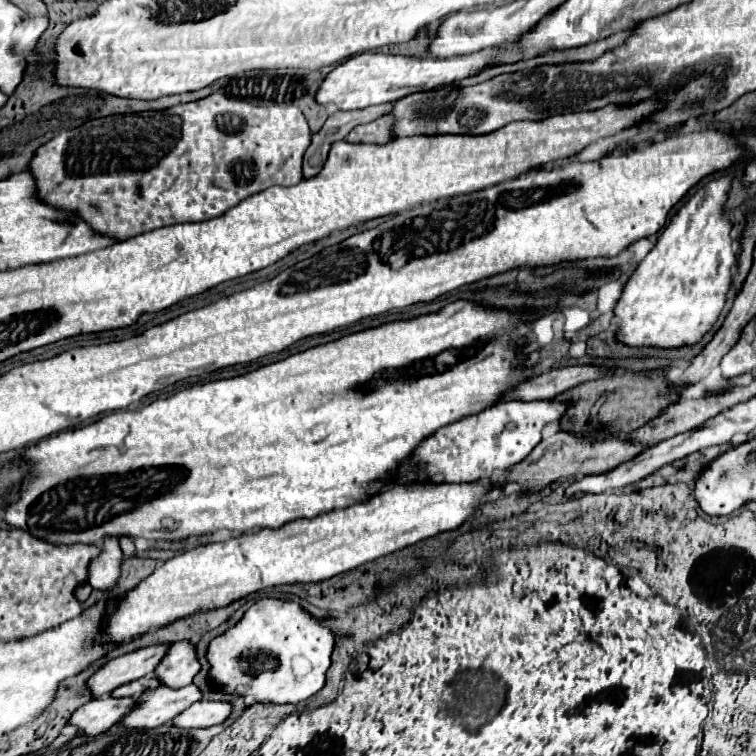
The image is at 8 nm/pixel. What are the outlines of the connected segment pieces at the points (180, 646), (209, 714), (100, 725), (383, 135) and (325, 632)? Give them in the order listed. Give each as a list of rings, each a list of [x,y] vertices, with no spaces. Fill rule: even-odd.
[[[182,640],[170,646],[168,654],[164,656],[164,662],[160,662],[154,674],[160,678],[162,684],[170,688],[182,688],[192,682],[200,668],[202,664],[198,660],[196,644],[192,640]]]
[[[200,700],[184,710],[184,714],[178,714],[172,722],[180,728],[208,728],[222,724],[230,714],[232,704],[226,700]]]
[[[94,698],[72,714],[70,724],[84,730],[88,736],[96,736],[116,726],[126,714],[134,710],[134,706],[134,698]]]
[[[382,116],[370,124],[362,124],[356,126],[348,136],[346,142],[362,142],[362,144],[384,144],[390,142],[390,126],[392,126],[394,118],[392,116]]]
[[[262,598],[244,612],[236,626],[210,642],[210,680],[224,692],[250,694],[256,702],[296,704],[324,686],[334,644],[336,632],[306,612],[296,600]]]

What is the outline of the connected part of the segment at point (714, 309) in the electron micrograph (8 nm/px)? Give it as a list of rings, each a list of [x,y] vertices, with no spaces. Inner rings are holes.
[[[730,172],[720,174],[706,182],[702,188],[680,206],[672,216],[670,224],[662,230],[656,246],[638,264],[634,274],[628,278],[624,292],[614,308],[614,314],[622,320],[618,338],[628,346],[658,346],[658,348],[678,348],[682,344],[696,344],[716,322],[724,308],[726,292],[732,282],[732,266],[736,264],[736,254],[732,252],[732,222],[726,216],[726,202],[732,188],[734,176]]]

